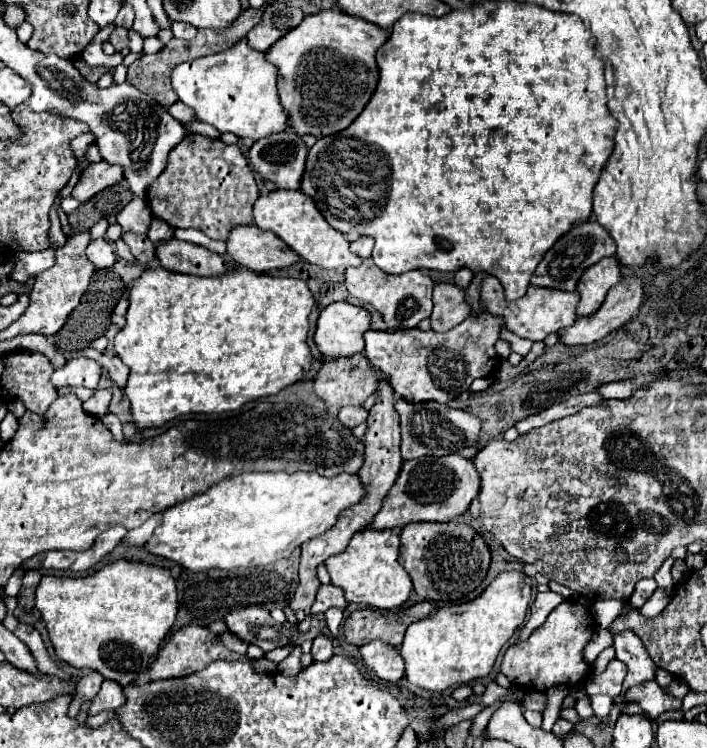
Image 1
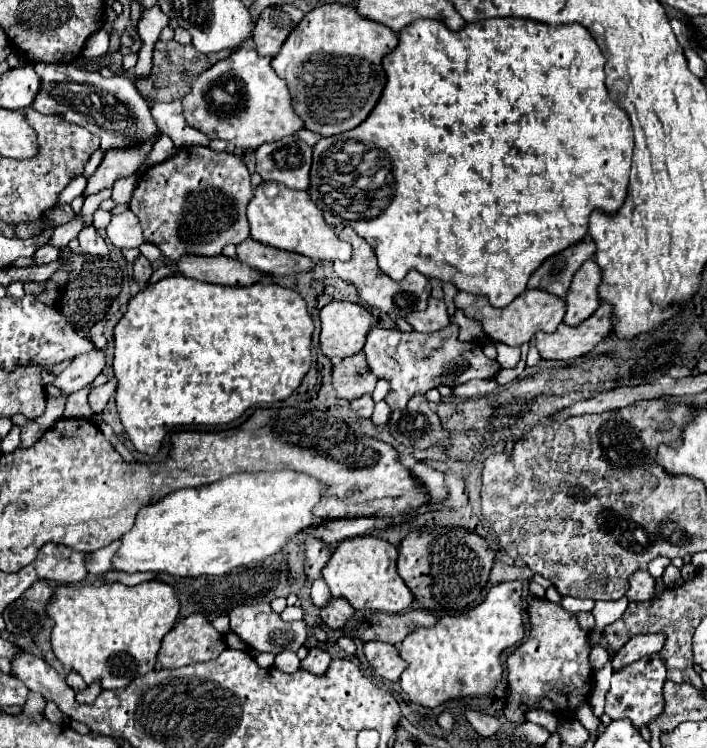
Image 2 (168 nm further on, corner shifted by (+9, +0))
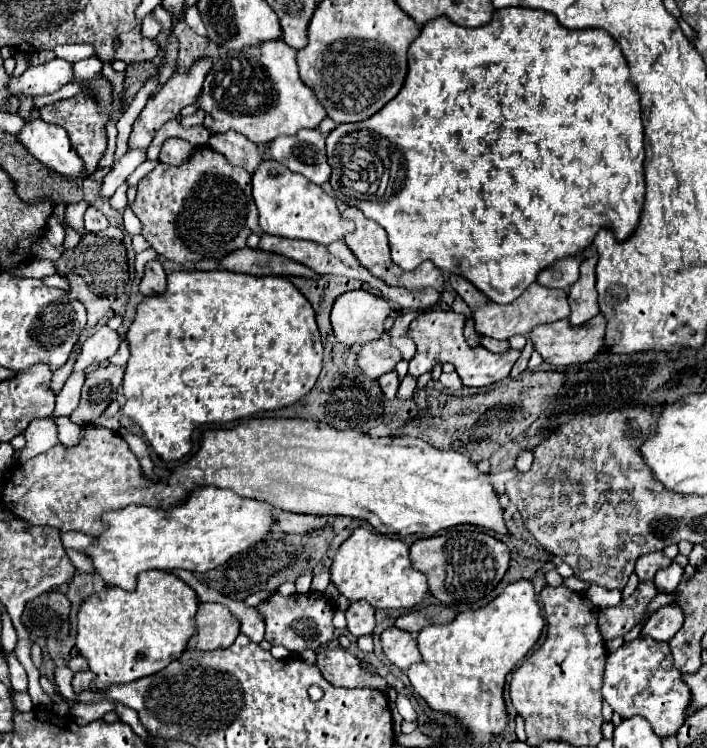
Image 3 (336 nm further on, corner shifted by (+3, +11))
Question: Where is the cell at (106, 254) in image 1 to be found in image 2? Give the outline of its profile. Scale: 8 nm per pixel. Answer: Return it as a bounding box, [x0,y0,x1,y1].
[79,227,107,255]

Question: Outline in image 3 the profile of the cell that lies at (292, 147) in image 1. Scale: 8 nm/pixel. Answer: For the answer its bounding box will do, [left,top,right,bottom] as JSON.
[269,128,331,184]

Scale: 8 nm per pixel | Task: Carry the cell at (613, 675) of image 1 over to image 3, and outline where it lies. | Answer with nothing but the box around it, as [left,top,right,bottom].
[641,604,683,642]

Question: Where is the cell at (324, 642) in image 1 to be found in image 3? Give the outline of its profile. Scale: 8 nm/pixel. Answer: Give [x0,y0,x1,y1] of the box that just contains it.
[317,648,390,690]

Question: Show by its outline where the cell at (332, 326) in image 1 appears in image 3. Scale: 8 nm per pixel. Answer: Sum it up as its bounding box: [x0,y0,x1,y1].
[331,290,391,344]

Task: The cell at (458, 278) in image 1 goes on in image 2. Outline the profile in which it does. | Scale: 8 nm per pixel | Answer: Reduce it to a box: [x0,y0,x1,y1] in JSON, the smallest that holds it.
[443,282,458,317]

